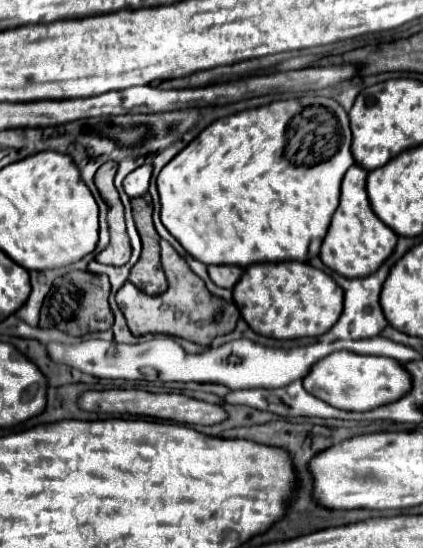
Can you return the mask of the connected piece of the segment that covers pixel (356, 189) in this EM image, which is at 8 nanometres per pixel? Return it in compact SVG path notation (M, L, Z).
M352 165L346 171L342 179L340 205L332 217L330 229L320 249L322 263L344 277L366 277L374 273L382 265L382 261L394 251L398 241L398 235L388 225L384 225L372 211L366 195L366 177L368 171L358 165Z

